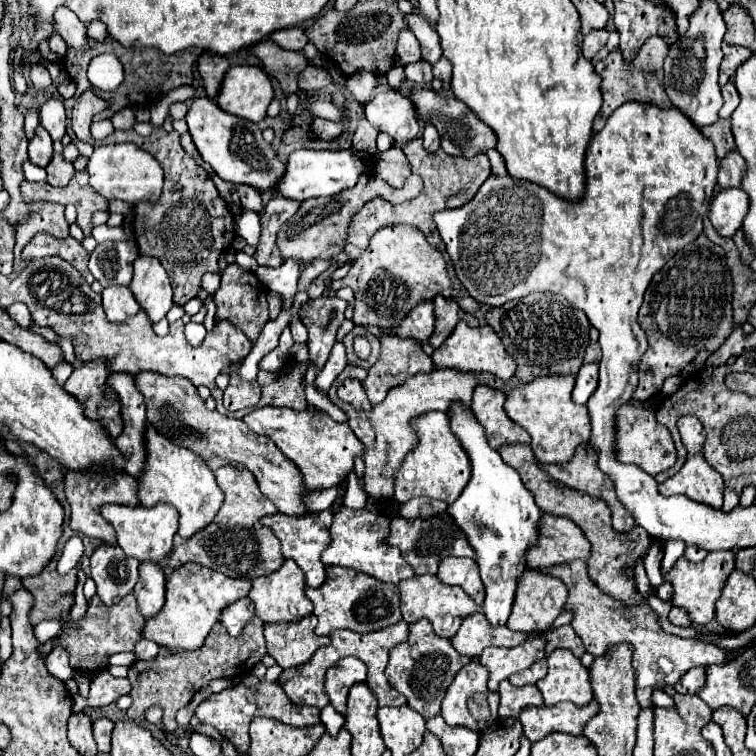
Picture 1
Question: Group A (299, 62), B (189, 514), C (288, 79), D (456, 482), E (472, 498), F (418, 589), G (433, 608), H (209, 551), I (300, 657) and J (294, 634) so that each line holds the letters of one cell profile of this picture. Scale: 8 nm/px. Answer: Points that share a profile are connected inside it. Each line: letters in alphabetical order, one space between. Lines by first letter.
A C
B
D
E
F G
H
I J

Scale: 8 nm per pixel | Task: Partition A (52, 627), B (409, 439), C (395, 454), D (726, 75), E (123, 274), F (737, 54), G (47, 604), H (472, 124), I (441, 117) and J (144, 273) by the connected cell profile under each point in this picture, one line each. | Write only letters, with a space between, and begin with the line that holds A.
A
B C
D F
E
G
H I
J

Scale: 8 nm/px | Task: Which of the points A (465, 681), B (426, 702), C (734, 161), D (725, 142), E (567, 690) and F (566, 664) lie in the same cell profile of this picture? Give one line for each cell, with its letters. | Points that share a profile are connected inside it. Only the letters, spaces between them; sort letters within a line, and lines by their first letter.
A
B
C
D
E F

